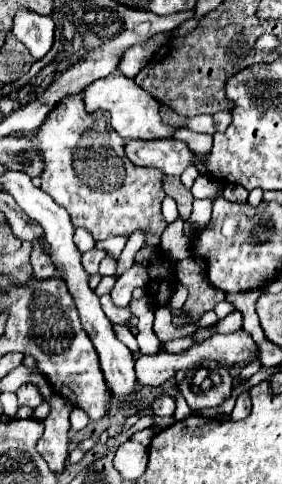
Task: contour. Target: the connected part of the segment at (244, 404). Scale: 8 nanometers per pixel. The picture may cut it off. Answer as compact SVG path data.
M241 392L235 400L235 408L231 412L233 420L241 420L251 412L251 400L249 400L249 392Z

